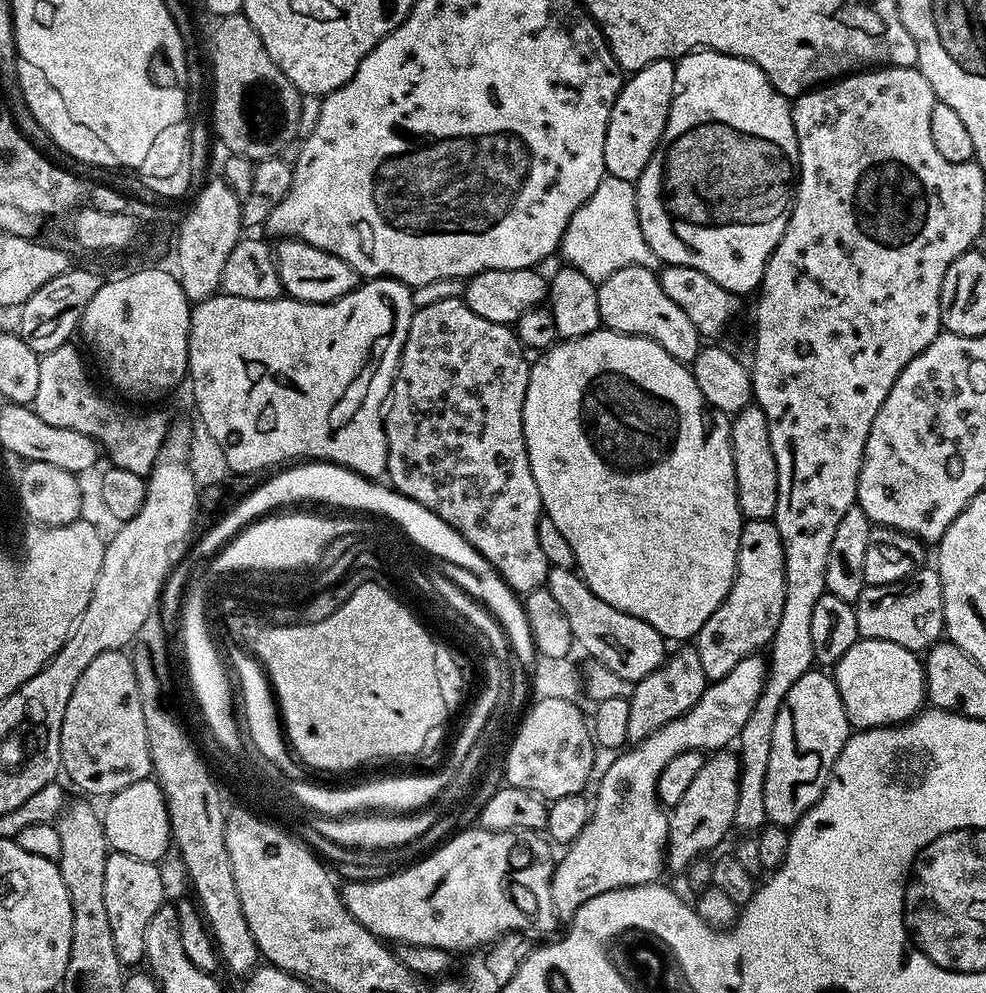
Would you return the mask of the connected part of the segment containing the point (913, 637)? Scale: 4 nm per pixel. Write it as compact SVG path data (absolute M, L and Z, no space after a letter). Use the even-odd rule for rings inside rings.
M921 566L905 580L899 580L893 584L870 584L865 586L862 594L858 594L854 607L858 618L858 630L865 640L894 642L897 646L906 646L906 650L924 654L945 635L942 582L935 567L932 566Z

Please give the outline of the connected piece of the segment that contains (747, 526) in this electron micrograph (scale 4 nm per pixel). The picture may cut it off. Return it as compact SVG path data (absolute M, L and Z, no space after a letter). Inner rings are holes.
M744 520L738 542L736 577L718 610L702 622L702 630L694 637L694 647L708 681L726 678L742 658L757 655L771 645L785 598L786 558L778 526L772 520Z

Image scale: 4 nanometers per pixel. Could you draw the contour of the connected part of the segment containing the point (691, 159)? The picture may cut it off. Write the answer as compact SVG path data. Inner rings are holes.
M697 50L688 53L687 56L679 57L676 64L676 86L660 145L654 150L650 162L646 162L646 170L642 170L642 174L634 181L636 209L638 222L642 226L642 234L650 250L654 250L654 254L665 265L690 266L694 270L702 270L706 278L714 278L714 282L718 282L718 286L726 290L737 294L755 293L759 289L760 281L764 278L768 260L786 230L792 213L792 201L796 194L800 163L798 162L798 138L794 134L794 118L789 97L774 90L774 86L768 80L768 73L754 66L754 62L711 50Z

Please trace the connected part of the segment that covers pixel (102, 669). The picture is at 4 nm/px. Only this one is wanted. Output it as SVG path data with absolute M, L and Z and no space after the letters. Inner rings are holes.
M127 651L98 654L82 670L82 678L78 678L78 686L74 686L70 702L66 702L66 718L62 718L60 766L63 775L72 779L73 786L89 792L84 793L89 797L107 798L153 775L146 742L146 718L142 714L132 658Z

